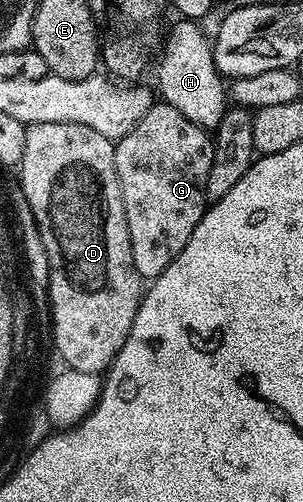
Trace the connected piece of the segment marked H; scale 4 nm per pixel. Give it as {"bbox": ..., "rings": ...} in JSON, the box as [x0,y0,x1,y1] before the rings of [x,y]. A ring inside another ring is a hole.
{"bbox":[157,18,228,129],"rings":[[[179,18],[177,22],[171,25],[166,35],[166,44],[162,47],[162,56],[158,59],[157,94],[161,102],[184,113],[188,121],[213,129],[228,109],[228,87],[214,64],[211,36],[206,36],[193,19]]]}

